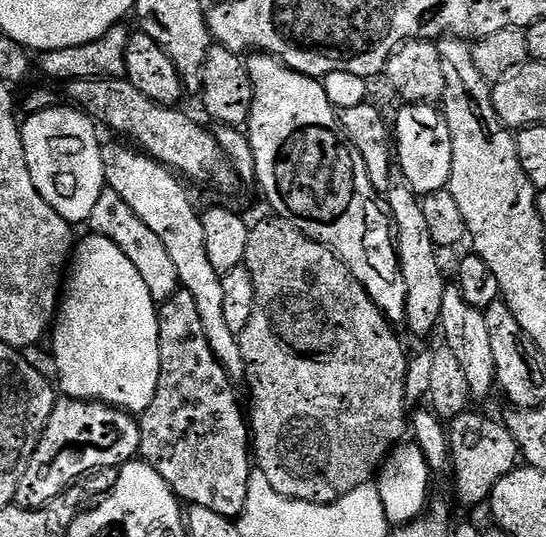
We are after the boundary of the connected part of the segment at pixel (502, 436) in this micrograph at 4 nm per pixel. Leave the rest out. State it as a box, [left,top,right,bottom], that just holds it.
[447,411,522,505]

